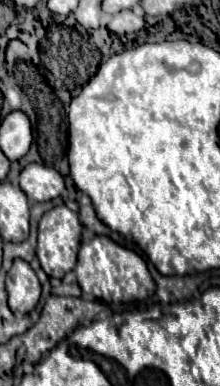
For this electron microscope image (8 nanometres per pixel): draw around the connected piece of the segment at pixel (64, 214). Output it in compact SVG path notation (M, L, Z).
M58 205L40 219L36 256L48 277L62 279L76 265L82 225L74 211Z

